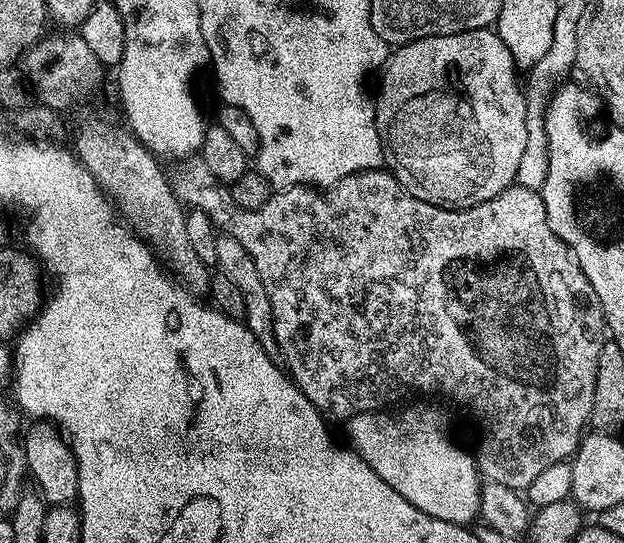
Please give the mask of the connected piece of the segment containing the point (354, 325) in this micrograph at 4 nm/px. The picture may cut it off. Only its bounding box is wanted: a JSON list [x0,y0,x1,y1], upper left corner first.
[173,159,605,491]

